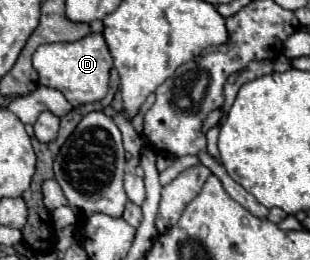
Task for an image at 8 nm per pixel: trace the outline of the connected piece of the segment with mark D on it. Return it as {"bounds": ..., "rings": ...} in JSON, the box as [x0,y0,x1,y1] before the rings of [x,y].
{"bounds":[33,33,113,105],"rings":[[[89,33],[79,43],[51,43],[39,47],[33,55],[33,67],[39,71],[41,85],[61,91],[69,103],[77,105],[77,103],[93,103],[107,95],[113,59],[103,41],[103,35]]]}

